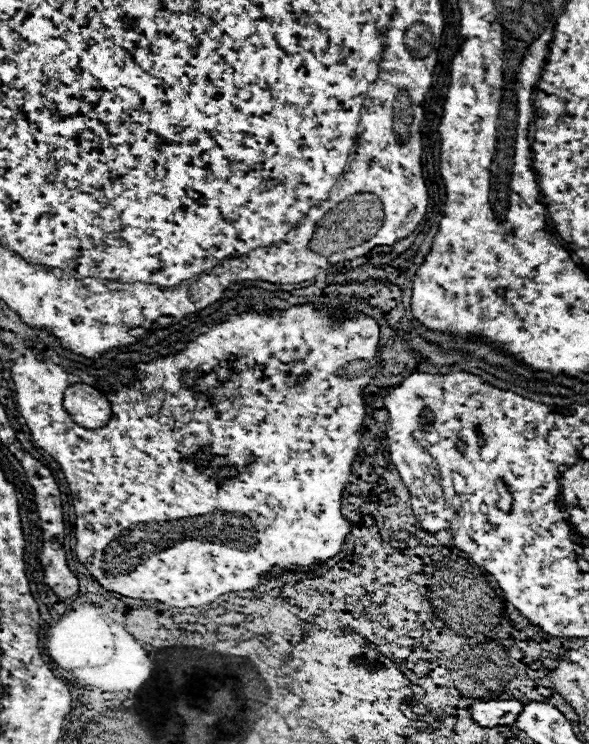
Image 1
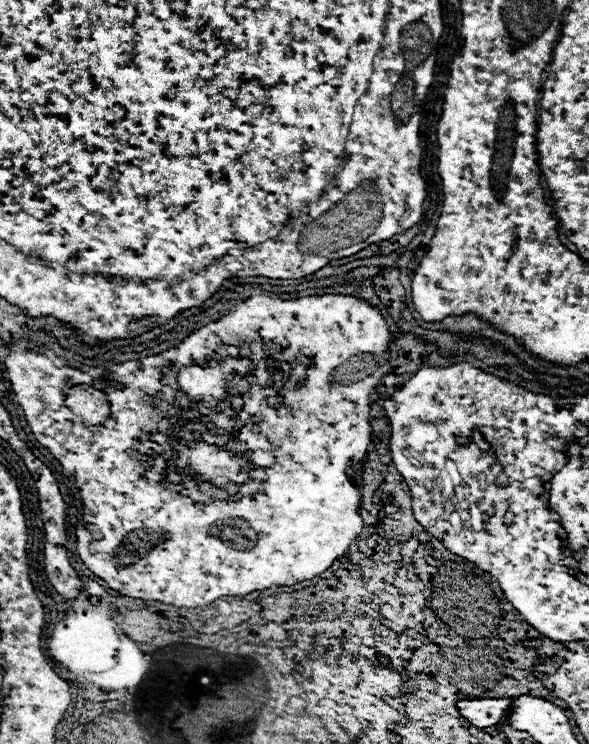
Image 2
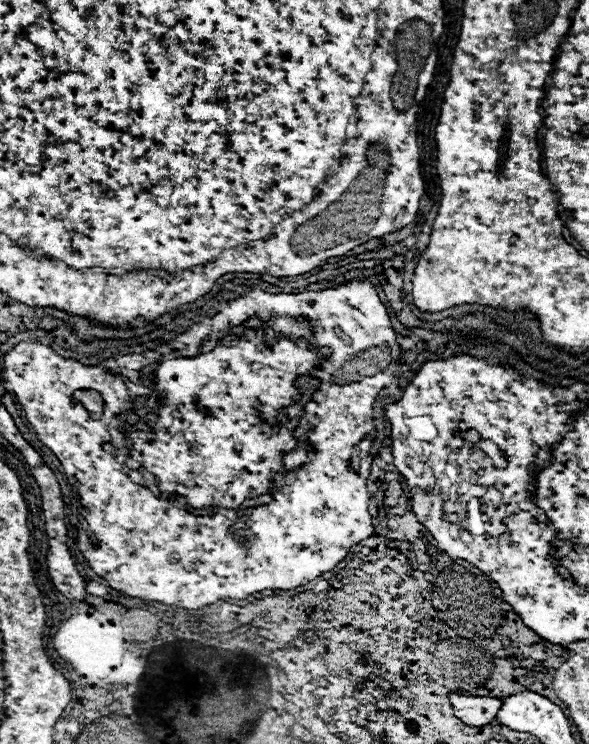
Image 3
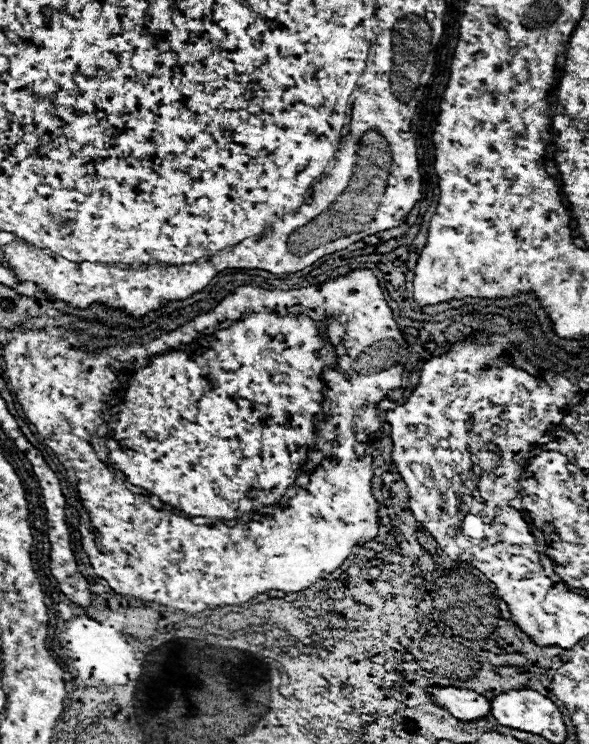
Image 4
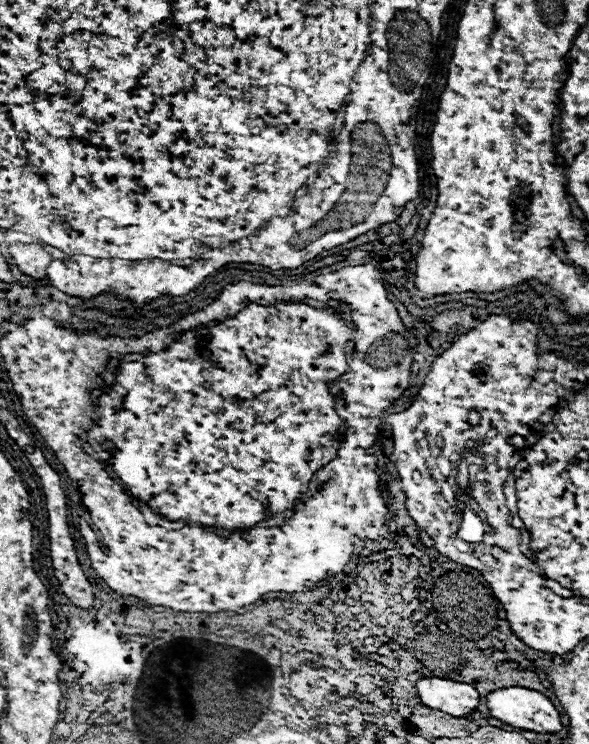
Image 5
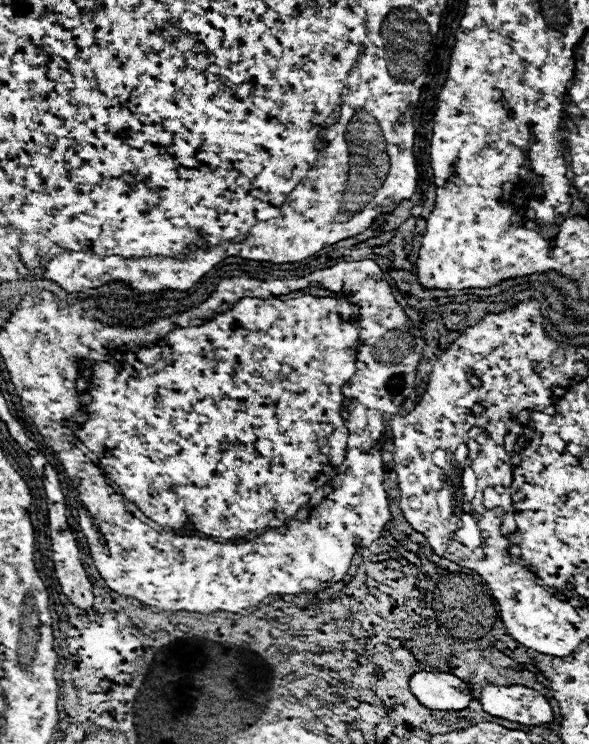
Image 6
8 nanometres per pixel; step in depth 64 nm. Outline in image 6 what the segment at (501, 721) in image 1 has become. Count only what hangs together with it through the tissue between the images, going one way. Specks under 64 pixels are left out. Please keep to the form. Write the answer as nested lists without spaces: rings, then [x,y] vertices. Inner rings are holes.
[[[416,672],[410,678],[410,690],[422,706],[442,712],[460,712],[474,700],[472,688],[446,672]]]

